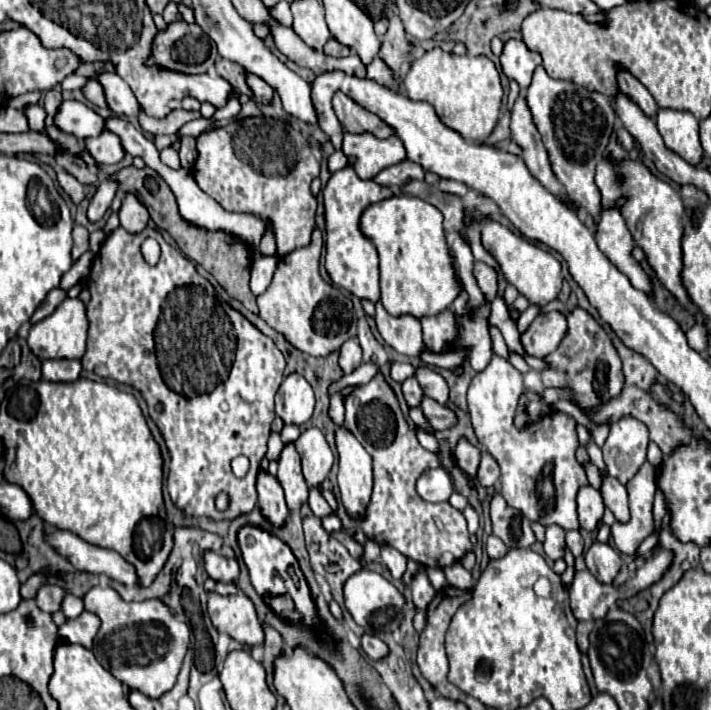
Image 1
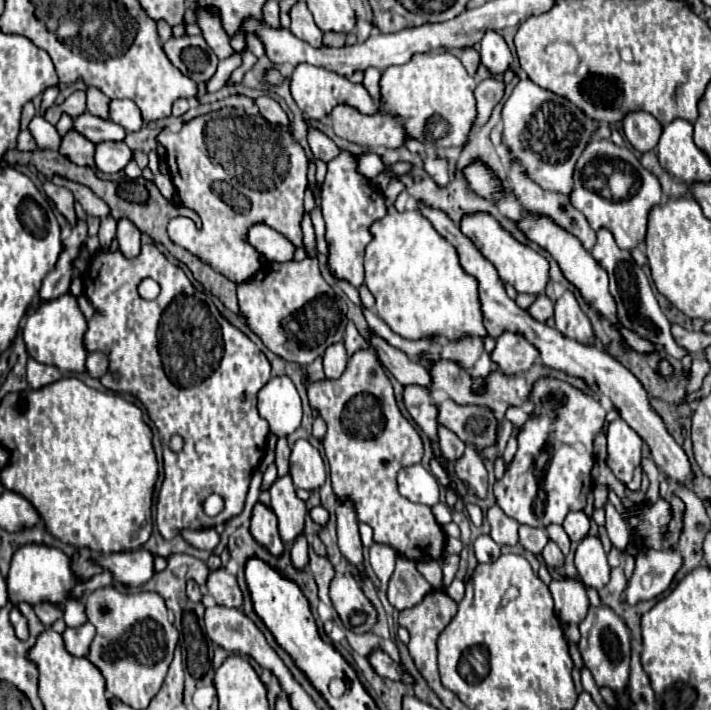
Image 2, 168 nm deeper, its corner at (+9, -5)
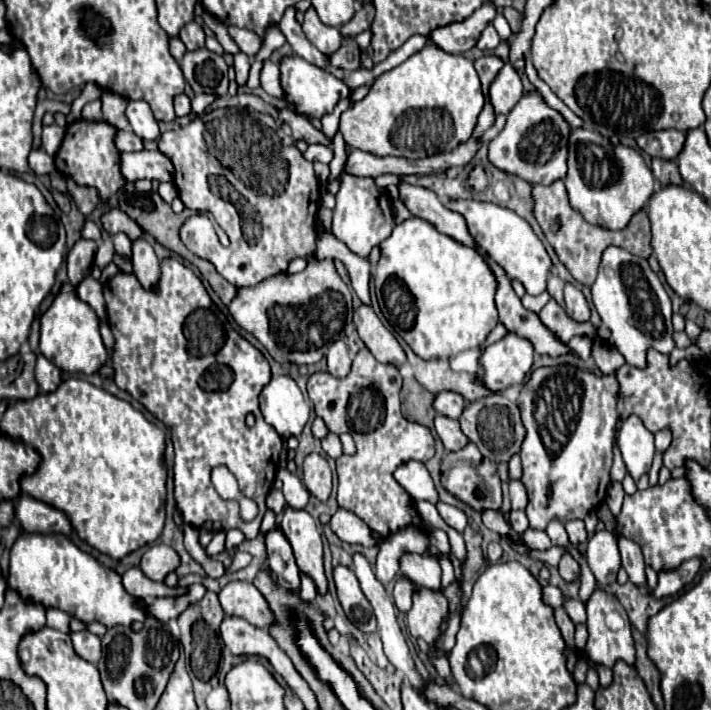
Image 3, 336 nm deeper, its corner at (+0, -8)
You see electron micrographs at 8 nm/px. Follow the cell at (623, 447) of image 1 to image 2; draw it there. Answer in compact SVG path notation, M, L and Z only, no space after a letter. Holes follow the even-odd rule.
M622 418L610 422L608 428L608 468L612 474L628 484L642 460L642 438Z

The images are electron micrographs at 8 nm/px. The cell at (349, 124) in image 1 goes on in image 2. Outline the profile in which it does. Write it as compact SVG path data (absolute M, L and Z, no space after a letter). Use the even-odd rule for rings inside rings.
M452 52L414 54L410 62L388 66L382 72L378 114L358 114L352 106L338 104L330 112L332 130L344 140L368 148L400 148L406 136L422 144L432 144L434 148L464 146L476 118L474 88L474 78L468 76L462 62Z

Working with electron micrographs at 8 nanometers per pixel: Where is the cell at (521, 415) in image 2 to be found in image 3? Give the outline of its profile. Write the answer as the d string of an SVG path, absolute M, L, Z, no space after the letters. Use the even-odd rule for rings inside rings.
M515 454L508 462L508 472L510 480L521 479L522 464L519 454Z

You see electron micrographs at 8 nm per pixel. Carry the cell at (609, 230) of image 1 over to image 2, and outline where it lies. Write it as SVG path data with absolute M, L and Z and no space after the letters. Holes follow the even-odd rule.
M602 228L596 236L598 236L598 240L596 240L596 246L592 250L592 258L596 258L598 264L608 274L610 294L616 300L616 306L618 306L618 324L624 326L624 328L628 328L628 330L634 330L640 338L646 338L648 342L654 342L656 346L662 348L664 354L668 354L672 358L682 360L684 356L692 354L692 352L688 352L686 348L682 348L682 346L678 346L674 342L674 338L670 334L670 322L664 316L664 312L660 310L658 300L656 300L652 288L650 288L650 282L648 282L644 270L636 262L632 262L630 252L618 248L618 244L616 244L616 240L614 240L614 236L612 236L610 230Z

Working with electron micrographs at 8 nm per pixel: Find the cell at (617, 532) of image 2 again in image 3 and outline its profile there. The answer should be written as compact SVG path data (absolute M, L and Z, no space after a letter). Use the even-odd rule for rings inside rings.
M617 535L617 547L621 553L621 565L627 571L629 581L633 581L635 585L645 585L645 561L639 545L623 535Z

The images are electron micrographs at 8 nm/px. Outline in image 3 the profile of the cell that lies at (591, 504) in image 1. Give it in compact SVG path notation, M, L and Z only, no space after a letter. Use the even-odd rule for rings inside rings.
M581 519L567 521L567 523L565 523L565 529L567 529L567 533L569 533L571 545L579 545L579 543L585 543L585 541L587 541L587 529L585 529L585 523L583 523Z

